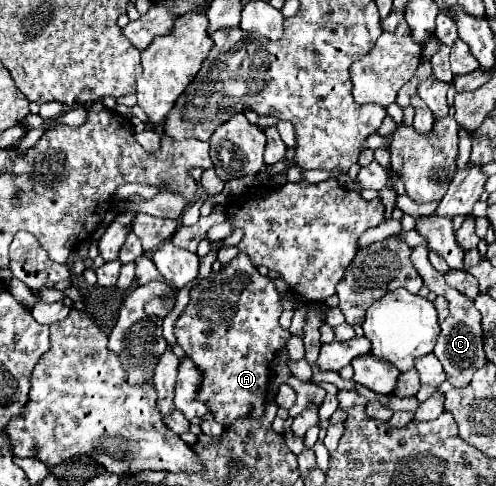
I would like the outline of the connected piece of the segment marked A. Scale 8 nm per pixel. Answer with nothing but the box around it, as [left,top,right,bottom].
[175,254,291,426]

